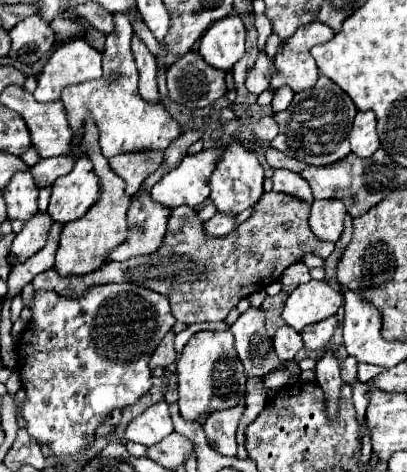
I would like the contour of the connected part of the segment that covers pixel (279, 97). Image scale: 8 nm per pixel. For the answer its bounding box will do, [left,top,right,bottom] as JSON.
[272,87,294,111]

